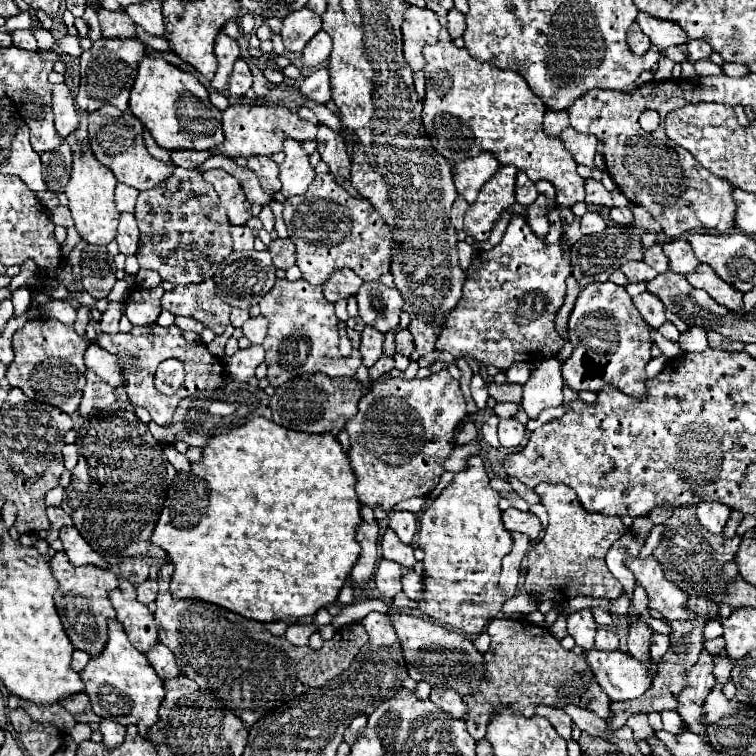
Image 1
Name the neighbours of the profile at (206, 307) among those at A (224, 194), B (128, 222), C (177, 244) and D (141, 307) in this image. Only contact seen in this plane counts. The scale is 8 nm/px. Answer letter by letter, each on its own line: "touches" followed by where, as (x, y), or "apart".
A: apart
B: apart
C: touches (193, 283)
D: touches (161, 300)

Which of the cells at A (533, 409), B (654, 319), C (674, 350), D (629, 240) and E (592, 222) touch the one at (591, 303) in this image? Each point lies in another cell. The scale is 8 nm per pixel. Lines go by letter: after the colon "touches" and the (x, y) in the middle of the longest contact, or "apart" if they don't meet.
A: touches (561, 374)
B: touches (639, 312)
C: touches (651, 336)
D: touches (596, 281)
E: apart

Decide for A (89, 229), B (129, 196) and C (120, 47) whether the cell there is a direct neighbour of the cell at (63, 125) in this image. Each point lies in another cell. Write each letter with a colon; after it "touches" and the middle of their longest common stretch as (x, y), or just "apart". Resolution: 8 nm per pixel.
A: touches (77, 127)
B: apart
C: touches (75, 103)

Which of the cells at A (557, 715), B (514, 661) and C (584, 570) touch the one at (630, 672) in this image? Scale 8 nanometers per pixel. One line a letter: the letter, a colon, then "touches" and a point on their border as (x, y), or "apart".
A: apart
B: touches (596, 679)
C: apart

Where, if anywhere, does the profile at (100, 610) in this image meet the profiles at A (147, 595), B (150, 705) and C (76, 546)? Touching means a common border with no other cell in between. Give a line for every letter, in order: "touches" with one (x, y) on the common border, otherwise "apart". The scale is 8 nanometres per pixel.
A: apart
B: touches (106, 639)
C: touches (82, 564)

